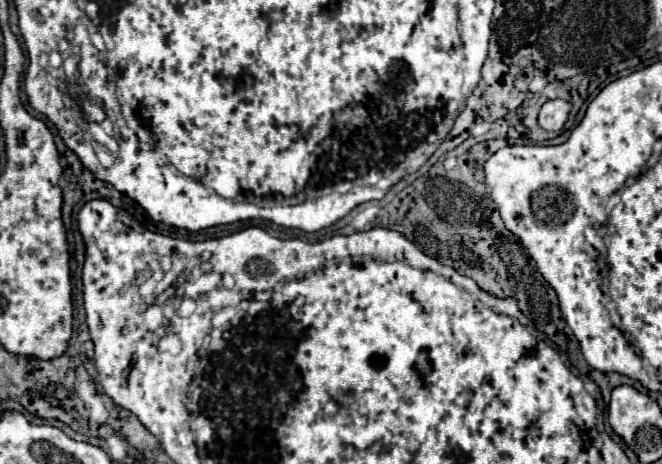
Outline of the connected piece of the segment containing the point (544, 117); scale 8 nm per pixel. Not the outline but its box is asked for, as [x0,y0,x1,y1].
[538,99,570,133]

